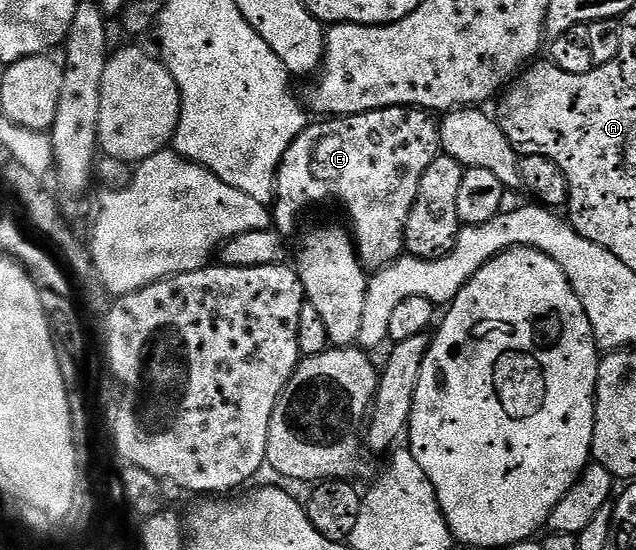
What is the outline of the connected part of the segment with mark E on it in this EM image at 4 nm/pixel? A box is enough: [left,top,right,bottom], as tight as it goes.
[273,106,440,270]

